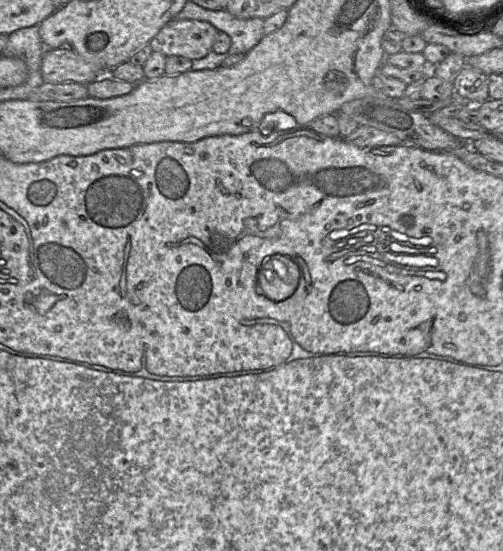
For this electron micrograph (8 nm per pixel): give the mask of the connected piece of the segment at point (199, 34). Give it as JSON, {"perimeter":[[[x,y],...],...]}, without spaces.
{"perimeter":[[[172,19],[149,42],[153,52],[181,56],[190,60],[212,51],[218,30],[207,21]]]}

